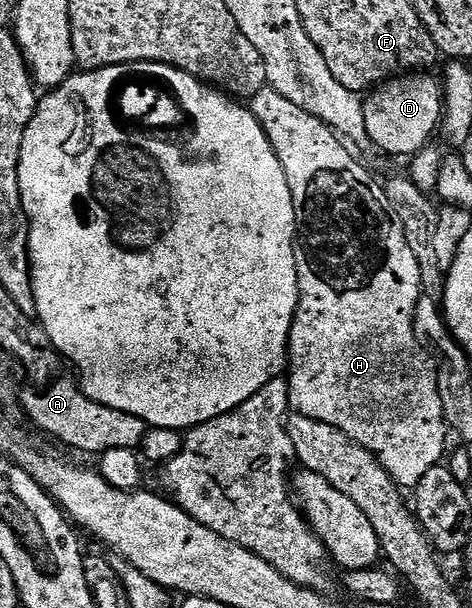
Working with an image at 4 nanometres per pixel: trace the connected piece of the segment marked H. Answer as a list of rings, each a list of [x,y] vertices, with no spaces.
[[[272,88],[260,90],[251,99],[251,109],[255,120],[263,128],[267,140],[271,140],[271,148],[275,148],[275,156],[279,156],[279,164],[283,164],[283,176],[287,176],[287,188],[291,188],[291,200],[295,204],[297,217],[297,233],[295,235],[295,264],[297,265],[297,311],[291,324],[289,333],[289,356],[287,359],[287,381],[289,383],[289,404],[296,413],[311,416],[311,420],[319,420],[323,424],[331,424],[339,428],[351,440],[355,440],[363,448],[367,448],[377,457],[377,463],[388,472],[393,481],[402,488],[415,488],[423,476],[427,476],[430,468],[438,465],[446,457],[445,454],[445,426],[447,430],[447,415],[443,408],[443,400],[439,396],[437,383],[437,365],[433,363],[433,355],[426,350],[425,345],[417,338],[413,327],[415,304],[423,293],[420,282],[419,263],[411,252],[410,245],[404,235],[404,230],[397,218],[391,216],[384,194],[384,185],[378,183],[369,175],[365,166],[360,166],[353,159],[353,154],[348,145],[325,122],[311,116],[299,104],[287,100]]]

